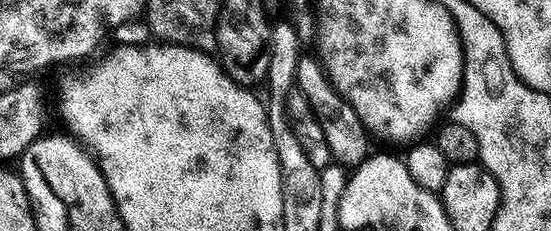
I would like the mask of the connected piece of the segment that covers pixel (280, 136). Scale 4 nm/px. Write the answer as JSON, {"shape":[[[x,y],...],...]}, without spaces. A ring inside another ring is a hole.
{"shape":[[[275,20],[272,23],[271,41],[269,43],[268,56],[270,65],[266,76],[266,88],[268,87],[268,99],[266,98],[265,111],[270,125],[271,140],[274,141],[275,152],[278,153],[279,169],[282,173],[282,195],[318,195],[322,193],[322,181],[320,180],[320,168],[311,164],[310,159],[302,150],[293,127],[289,123],[286,113],[286,101],[289,93],[295,88],[297,63],[302,54],[302,44],[297,37],[291,20]]]}

